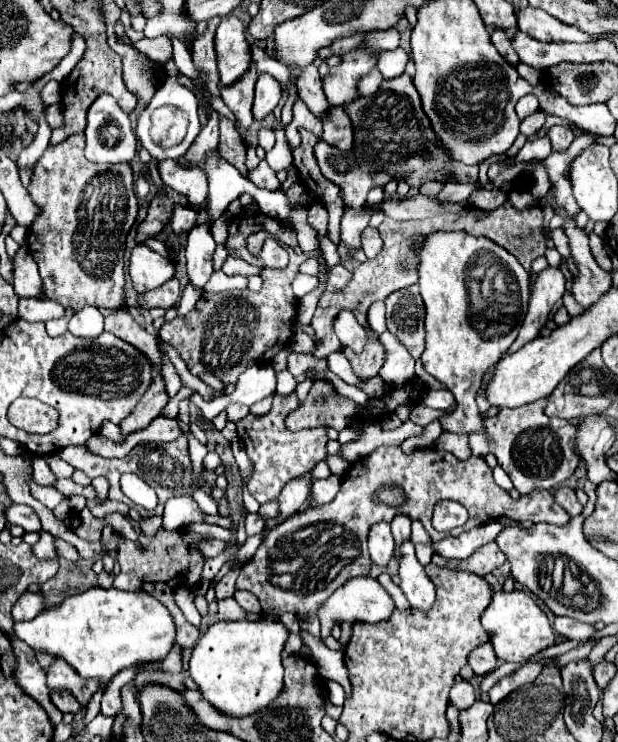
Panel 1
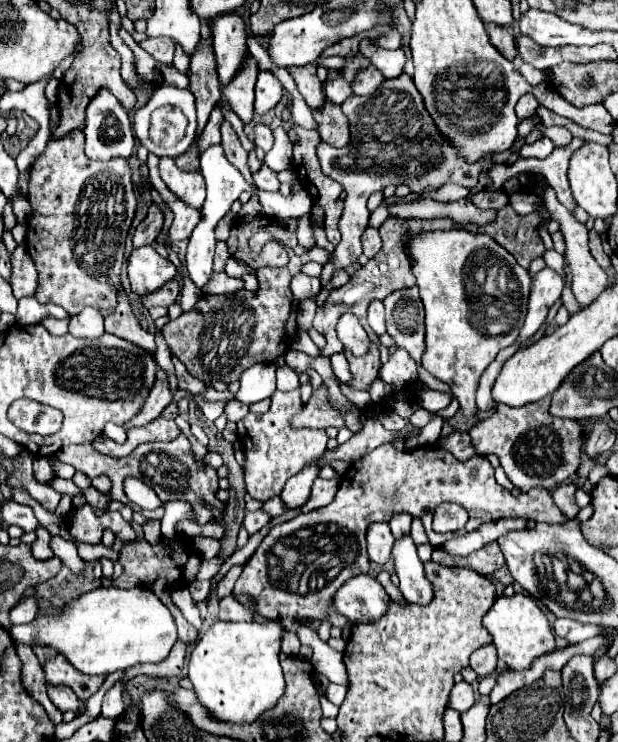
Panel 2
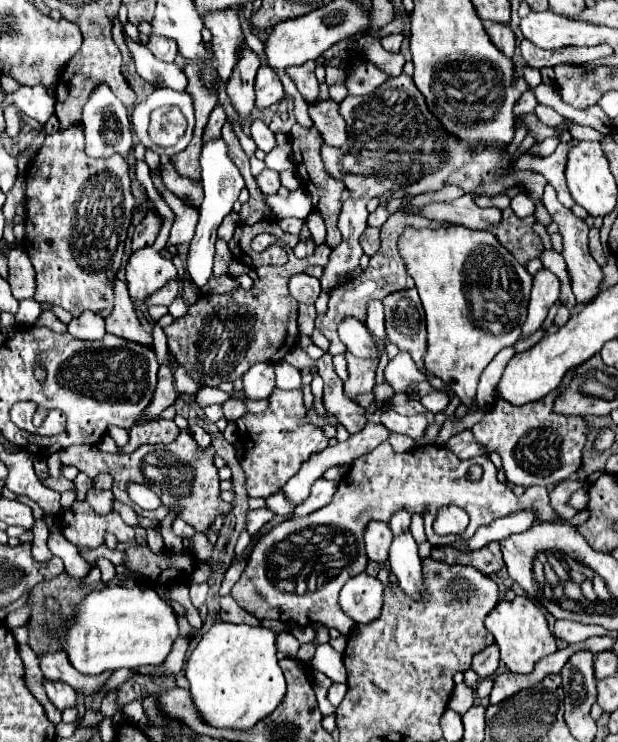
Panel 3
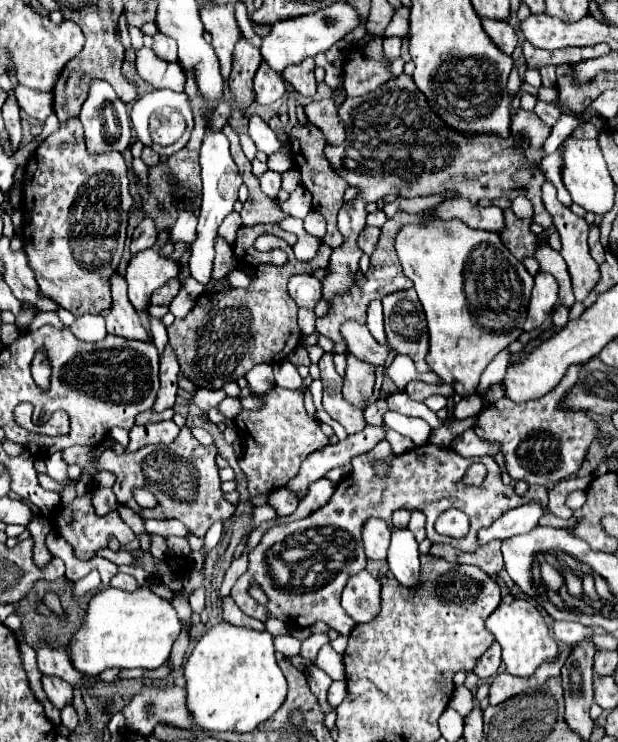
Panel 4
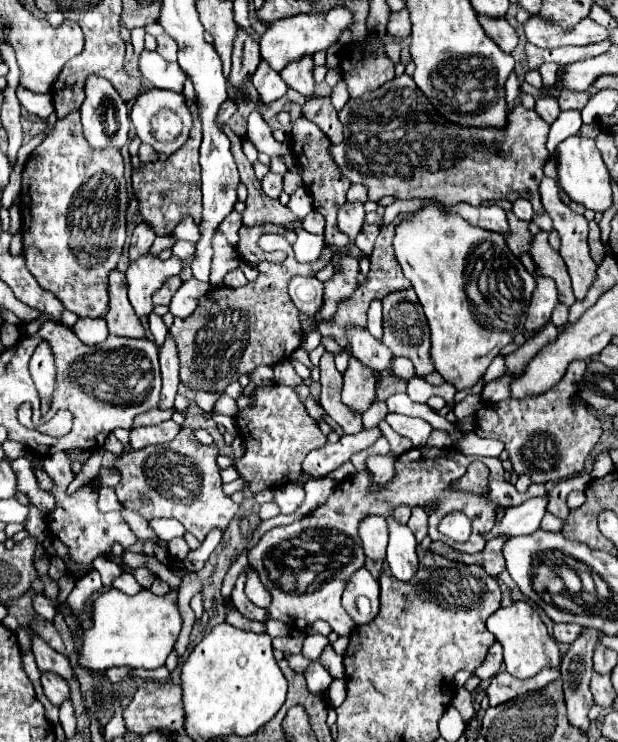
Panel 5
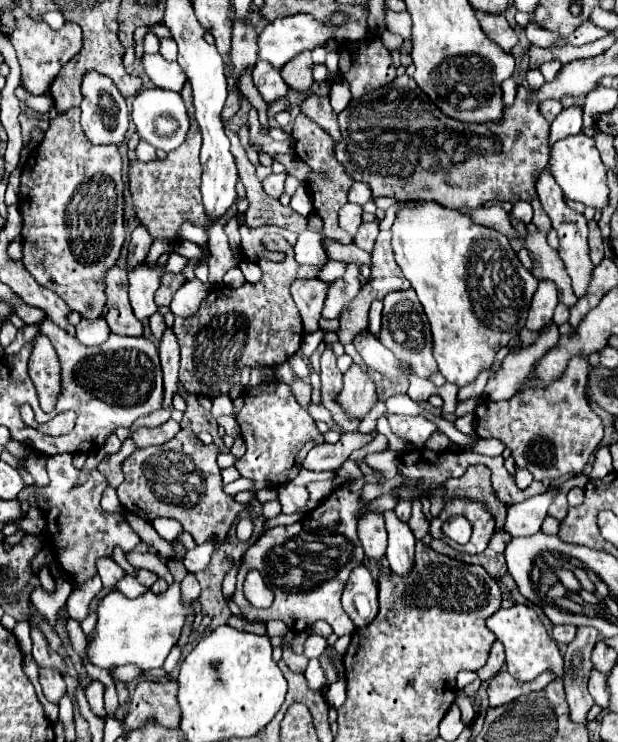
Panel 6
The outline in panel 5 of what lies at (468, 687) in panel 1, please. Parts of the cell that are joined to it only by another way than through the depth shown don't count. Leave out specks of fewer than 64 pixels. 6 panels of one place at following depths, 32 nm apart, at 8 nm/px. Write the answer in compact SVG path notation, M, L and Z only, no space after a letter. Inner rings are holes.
M458 688L458 690L456 690L454 704L456 704L458 712L462 714L464 722L470 722L472 714L474 714L474 706L472 706L472 696L470 696L470 694L468 694L464 688Z

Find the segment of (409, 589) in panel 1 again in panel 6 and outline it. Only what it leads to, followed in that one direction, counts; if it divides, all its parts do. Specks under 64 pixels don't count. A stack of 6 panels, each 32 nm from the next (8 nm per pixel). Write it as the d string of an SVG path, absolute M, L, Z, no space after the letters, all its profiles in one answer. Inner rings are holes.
M386 510L384 514L386 530L388 530L388 548L386 558L390 562L390 570L400 574L408 574L412 566L412 552L414 552L414 534L406 522L402 522L394 510Z

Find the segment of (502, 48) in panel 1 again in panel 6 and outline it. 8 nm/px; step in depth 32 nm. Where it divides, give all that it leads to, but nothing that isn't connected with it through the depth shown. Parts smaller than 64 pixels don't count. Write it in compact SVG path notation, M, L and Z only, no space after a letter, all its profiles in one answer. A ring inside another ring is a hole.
M476 12L478 22L484 30L484 34L496 42L502 50L510 50L512 46L518 44L518 36L512 30L512 26L508 24L508 20L504 18L504 14L486 14L486 12Z

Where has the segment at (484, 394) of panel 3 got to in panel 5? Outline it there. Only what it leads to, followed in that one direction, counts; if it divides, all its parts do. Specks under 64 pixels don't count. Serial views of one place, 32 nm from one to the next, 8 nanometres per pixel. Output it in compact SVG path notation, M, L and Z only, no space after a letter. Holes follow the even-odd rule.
M496 356L492 361L490 366L486 369L486 372L483 374L485 385L500 376L503 376L505 372L505 357Z

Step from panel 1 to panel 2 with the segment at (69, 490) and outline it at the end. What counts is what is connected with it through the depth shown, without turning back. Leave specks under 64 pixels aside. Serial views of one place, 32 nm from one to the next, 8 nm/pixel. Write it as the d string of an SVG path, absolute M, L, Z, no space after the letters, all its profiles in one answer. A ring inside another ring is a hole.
M54 478L54 480L50 480L48 482L56 492L60 492L60 494L64 494L64 492L68 492L68 494L78 494L80 490L78 490L78 486L72 482L72 480L64 480L64 478Z

